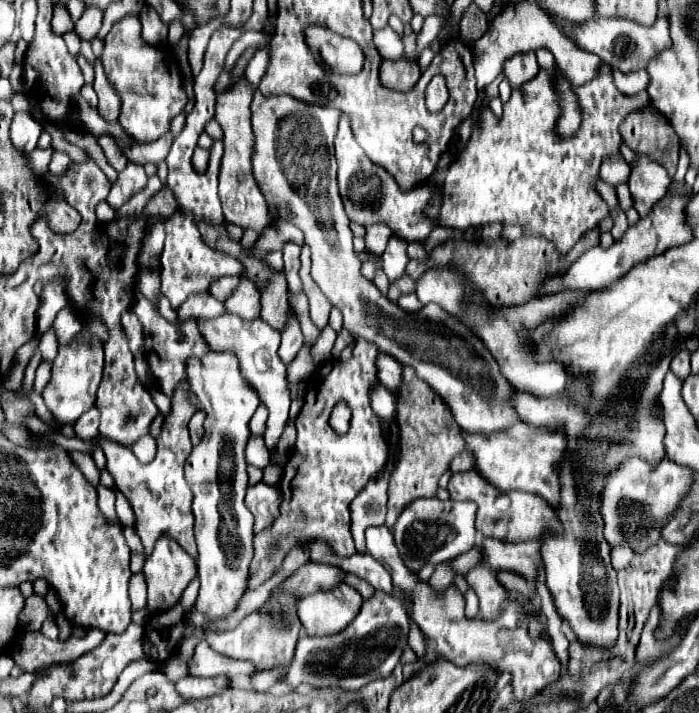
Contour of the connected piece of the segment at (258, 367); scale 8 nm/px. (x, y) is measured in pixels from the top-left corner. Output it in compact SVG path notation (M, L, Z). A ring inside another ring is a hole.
M224 315L216 319L200 319L200 333L208 337L208 345L212 345L212 351L230 351L238 357L242 377L248 381L248 385L258 393L260 402L266 406L269 412L267 429L264 434L264 442L269 451L276 447L289 418L291 404L290 383L286 375L286 365L278 355L280 345L280 333L272 329L262 319L244 321L238 315Z

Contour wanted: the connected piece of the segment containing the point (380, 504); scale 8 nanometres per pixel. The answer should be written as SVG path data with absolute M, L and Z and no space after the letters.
M380 473L374 477L362 493L350 503L352 513L352 535L356 549L360 553L366 553L364 543L364 531L370 525L382 525L386 517L386 499L388 499L388 473Z

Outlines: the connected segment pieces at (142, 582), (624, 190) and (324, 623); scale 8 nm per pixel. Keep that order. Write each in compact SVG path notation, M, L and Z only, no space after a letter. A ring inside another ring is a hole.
M134 573L130 577L130 601L132 601L134 611L146 607L146 579L144 579L144 573Z
M620 185L616 187L616 193L618 193L618 201L620 201L620 209L622 211L628 211L634 207L634 199L632 199L632 193L626 185Z
M340 583L336 589L328 589L326 593L322 591L304 597L304 601L300 601L298 619L308 635L336 635L348 627L352 617L356 617L362 601L362 595L354 587Z

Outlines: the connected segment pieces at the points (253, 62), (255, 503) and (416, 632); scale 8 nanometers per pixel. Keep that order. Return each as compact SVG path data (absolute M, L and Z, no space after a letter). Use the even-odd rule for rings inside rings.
M260 47L260 49L252 55L252 59L250 59L248 67L246 67L246 79L248 79L248 83L250 83L254 89L258 87L258 83L260 83L264 71L268 69L268 61L270 61L268 47Z
M264 481L248 487L246 505L254 513L254 517L256 517L254 531L266 529L278 517L280 501L282 501L282 495L280 495L278 487L266 485Z
M412 623L412 635L410 635L410 639L408 639L408 645L416 651L416 655L418 655L418 657L424 657L424 655L426 655L424 635L420 633L420 629L418 629L418 625L416 625L416 623Z

